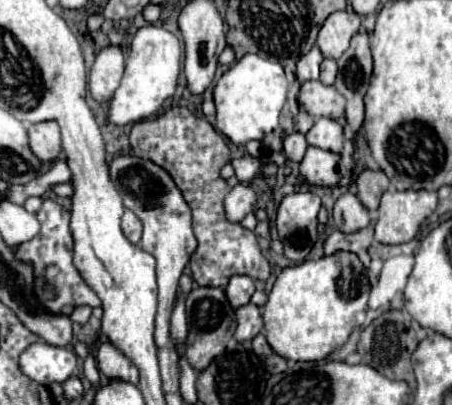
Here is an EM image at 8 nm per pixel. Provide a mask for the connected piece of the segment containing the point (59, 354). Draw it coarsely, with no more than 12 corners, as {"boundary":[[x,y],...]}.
{"boundary":[[28,346],[20,370],[44,386],[74,376],[72,350]]}

